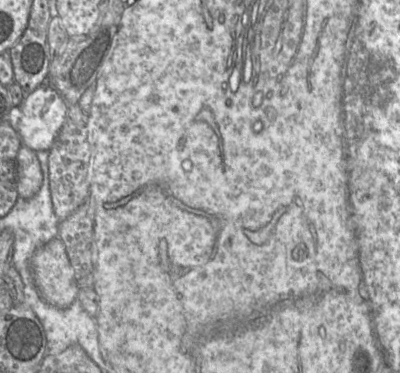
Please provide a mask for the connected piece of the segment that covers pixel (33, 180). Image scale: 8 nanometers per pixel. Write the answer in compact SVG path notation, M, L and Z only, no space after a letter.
M22 145L17 155L18 194L19 197L30 199L40 190L43 173L34 150Z

